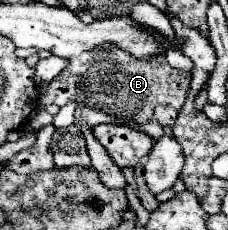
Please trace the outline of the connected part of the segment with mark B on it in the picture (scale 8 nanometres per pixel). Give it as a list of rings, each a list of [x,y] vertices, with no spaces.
[[[101,46],[99,50],[91,50],[87,54],[71,58],[69,66],[63,70],[63,82],[55,78],[43,90],[39,102],[41,106],[65,106],[69,100],[77,100],[79,107],[75,111],[75,118],[83,118],[89,126],[101,122],[121,122],[127,126],[139,126],[153,118],[153,110],[157,104],[169,104],[175,110],[181,110],[189,90],[189,82],[191,74],[169,66],[165,58],[139,62],[129,54],[115,50],[115,46]]]

